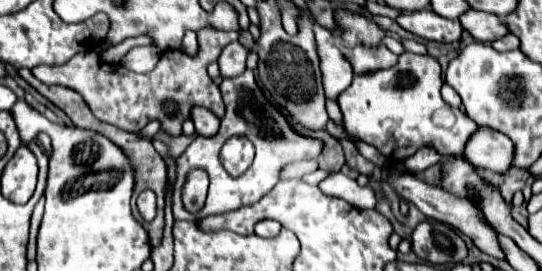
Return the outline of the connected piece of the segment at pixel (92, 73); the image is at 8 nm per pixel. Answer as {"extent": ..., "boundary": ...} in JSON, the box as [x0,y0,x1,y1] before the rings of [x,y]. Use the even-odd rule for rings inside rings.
{"extent":[31,32,237,136],"boundary":[[[199,32],[197,36],[199,36],[199,48],[201,48],[199,56],[191,58],[181,50],[163,52],[157,66],[149,74],[135,74],[135,72],[125,70],[123,66],[107,64],[103,60],[97,60],[97,56],[93,56],[93,52],[77,54],[61,66],[35,66],[31,72],[43,84],[51,82],[51,84],[67,86],[67,88],[79,92],[83,96],[85,104],[91,108],[93,116],[107,124],[115,124],[117,128],[127,130],[127,132],[139,132],[151,120],[159,120],[161,130],[165,130],[171,136],[179,136],[181,126],[189,118],[193,106],[209,108],[217,118],[221,118],[225,114],[225,110],[223,110],[225,104],[221,100],[219,86],[215,82],[211,82],[211,78],[207,76],[207,64],[215,62],[217,56],[221,54],[221,48],[225,44],[237,40],[237,34],[235,32]],[[167,98],[171,98],[179,104],[179,112],[175,116],[167,116],[161,110],[161,102]]]}

